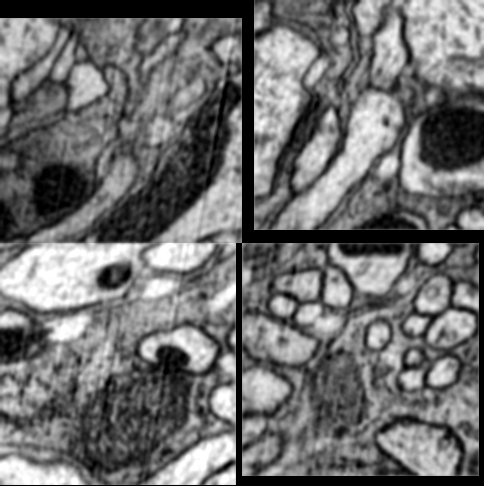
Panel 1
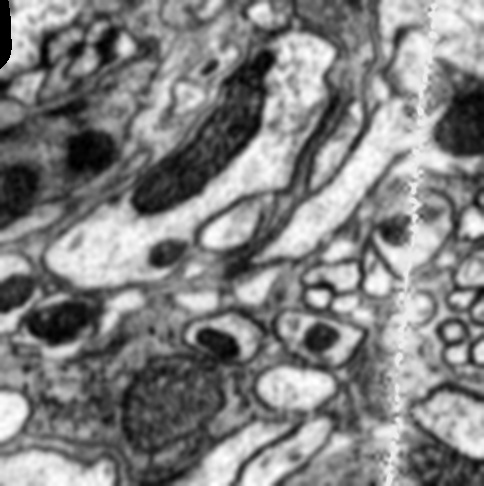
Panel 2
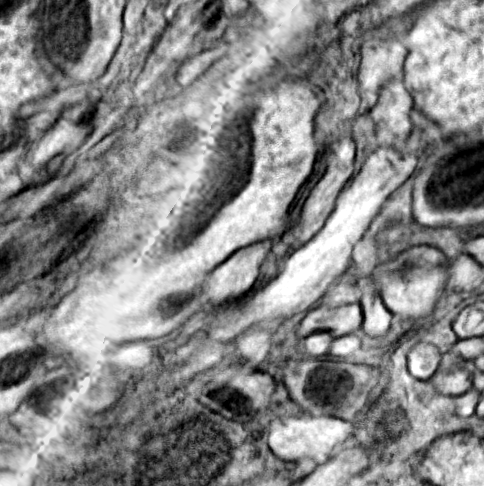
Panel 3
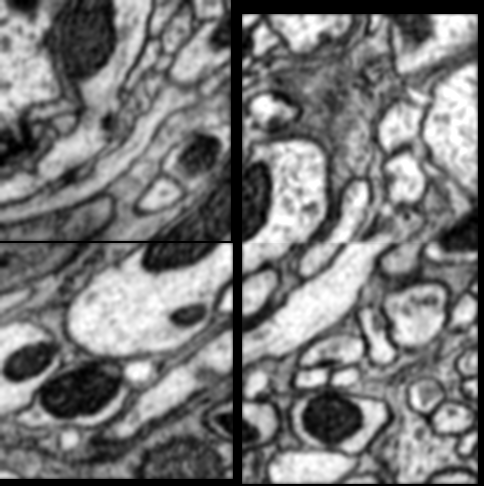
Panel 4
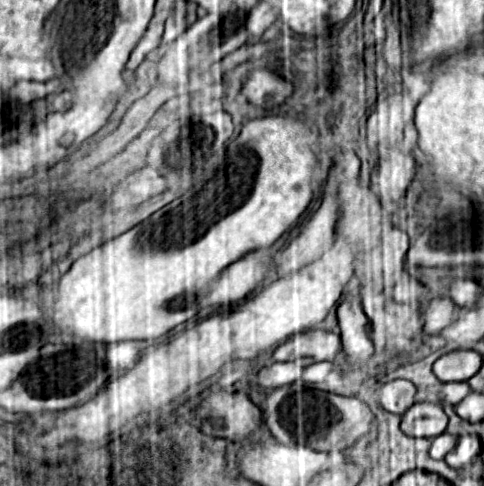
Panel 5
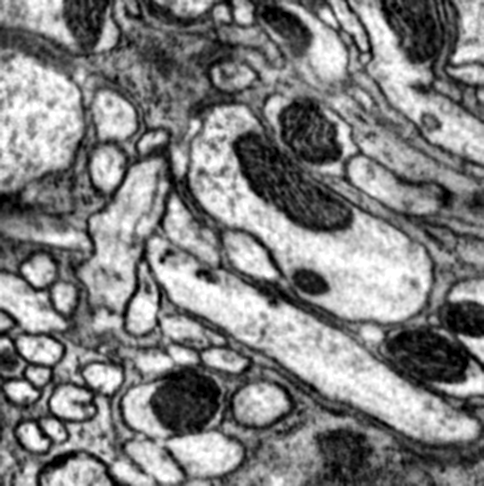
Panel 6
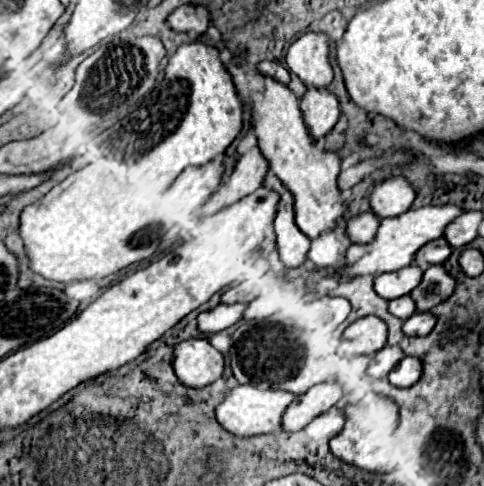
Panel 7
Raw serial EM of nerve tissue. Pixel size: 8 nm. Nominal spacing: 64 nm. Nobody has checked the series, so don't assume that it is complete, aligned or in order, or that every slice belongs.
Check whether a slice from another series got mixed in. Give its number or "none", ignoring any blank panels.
none

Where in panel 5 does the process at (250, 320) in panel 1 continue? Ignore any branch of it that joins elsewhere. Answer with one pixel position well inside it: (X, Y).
(299, 415)

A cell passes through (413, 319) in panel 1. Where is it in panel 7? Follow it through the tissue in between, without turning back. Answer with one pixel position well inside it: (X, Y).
(402, 307)

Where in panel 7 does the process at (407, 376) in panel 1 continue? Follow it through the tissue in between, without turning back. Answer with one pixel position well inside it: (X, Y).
(383, 363)

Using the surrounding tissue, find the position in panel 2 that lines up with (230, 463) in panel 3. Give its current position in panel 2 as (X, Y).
(220, 412)

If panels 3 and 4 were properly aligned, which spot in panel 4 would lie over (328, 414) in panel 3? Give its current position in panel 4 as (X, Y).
(328, 445)

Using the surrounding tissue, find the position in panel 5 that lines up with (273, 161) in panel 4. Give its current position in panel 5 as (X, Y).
(264, 136)

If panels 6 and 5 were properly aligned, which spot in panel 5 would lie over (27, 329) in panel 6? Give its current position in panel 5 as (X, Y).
(470, 346)

